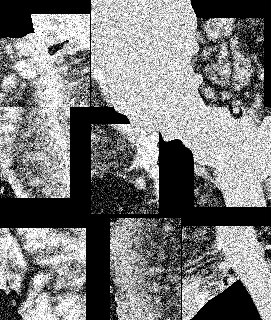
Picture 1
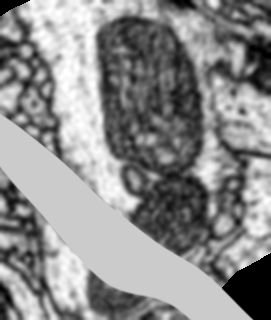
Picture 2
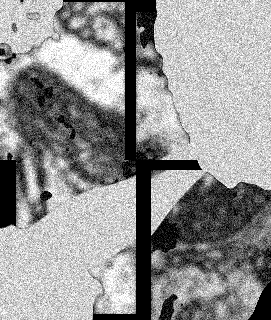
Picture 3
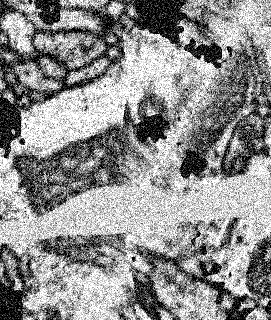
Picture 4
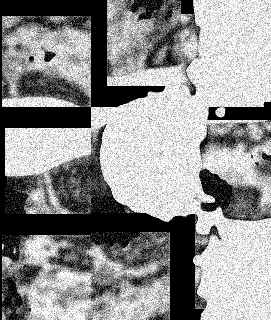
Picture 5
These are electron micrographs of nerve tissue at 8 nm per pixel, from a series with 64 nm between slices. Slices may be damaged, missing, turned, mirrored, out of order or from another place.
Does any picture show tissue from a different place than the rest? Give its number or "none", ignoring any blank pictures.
none

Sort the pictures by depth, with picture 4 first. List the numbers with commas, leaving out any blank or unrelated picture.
4, 1, 2, 3, 5

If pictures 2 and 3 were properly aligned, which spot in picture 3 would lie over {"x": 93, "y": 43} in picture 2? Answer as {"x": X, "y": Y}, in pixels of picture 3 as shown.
{"x": 42, "y": 61}

